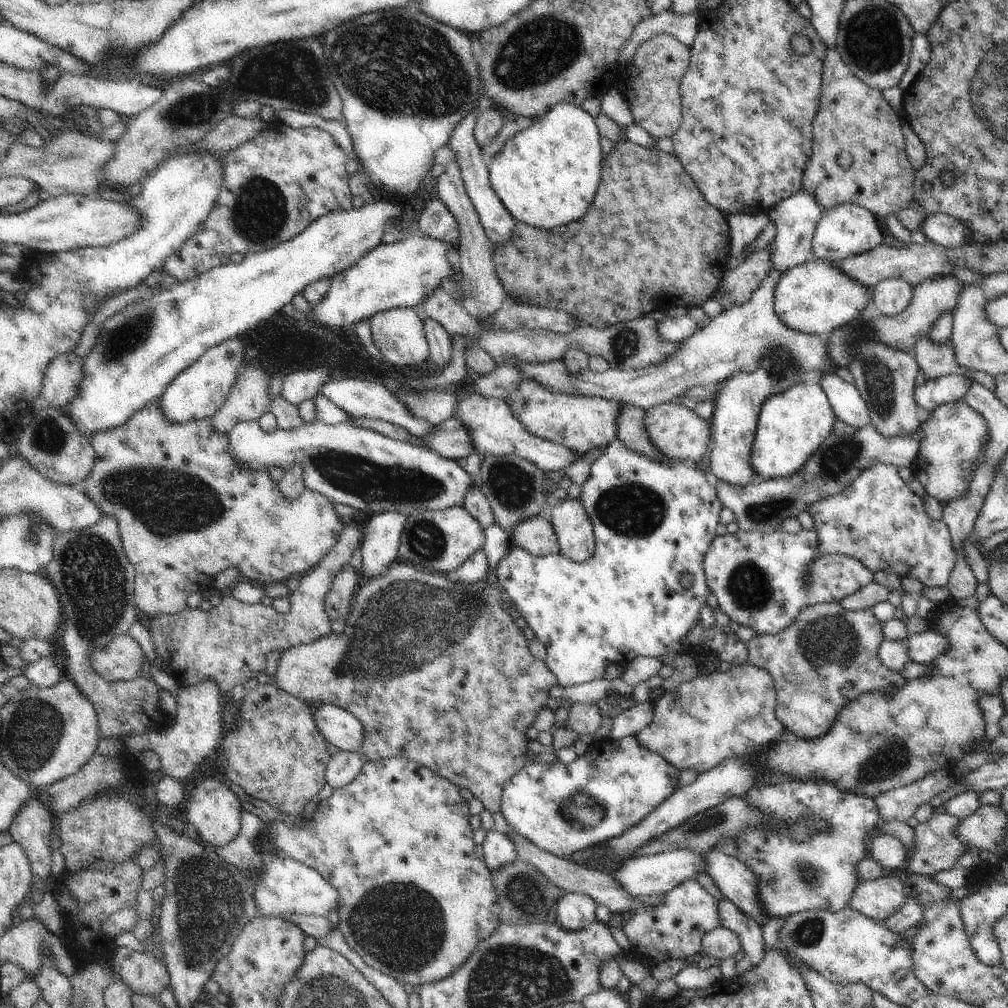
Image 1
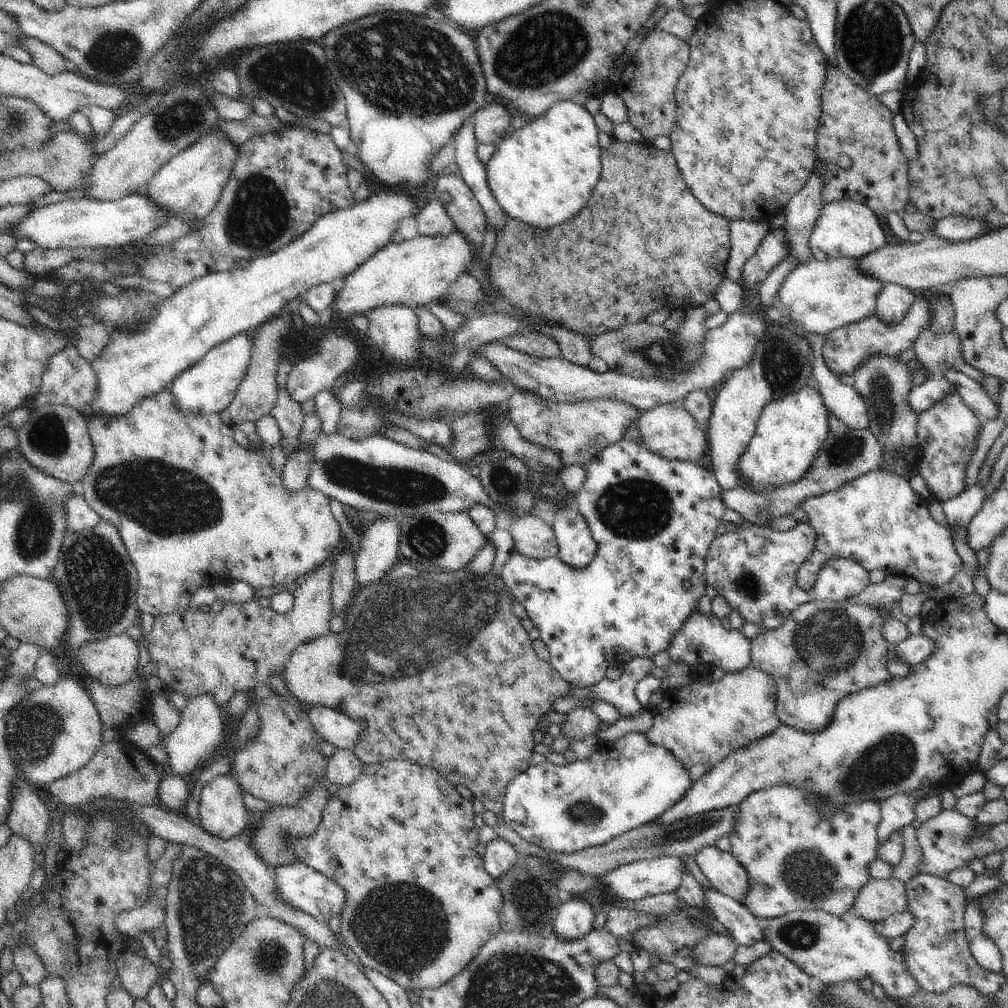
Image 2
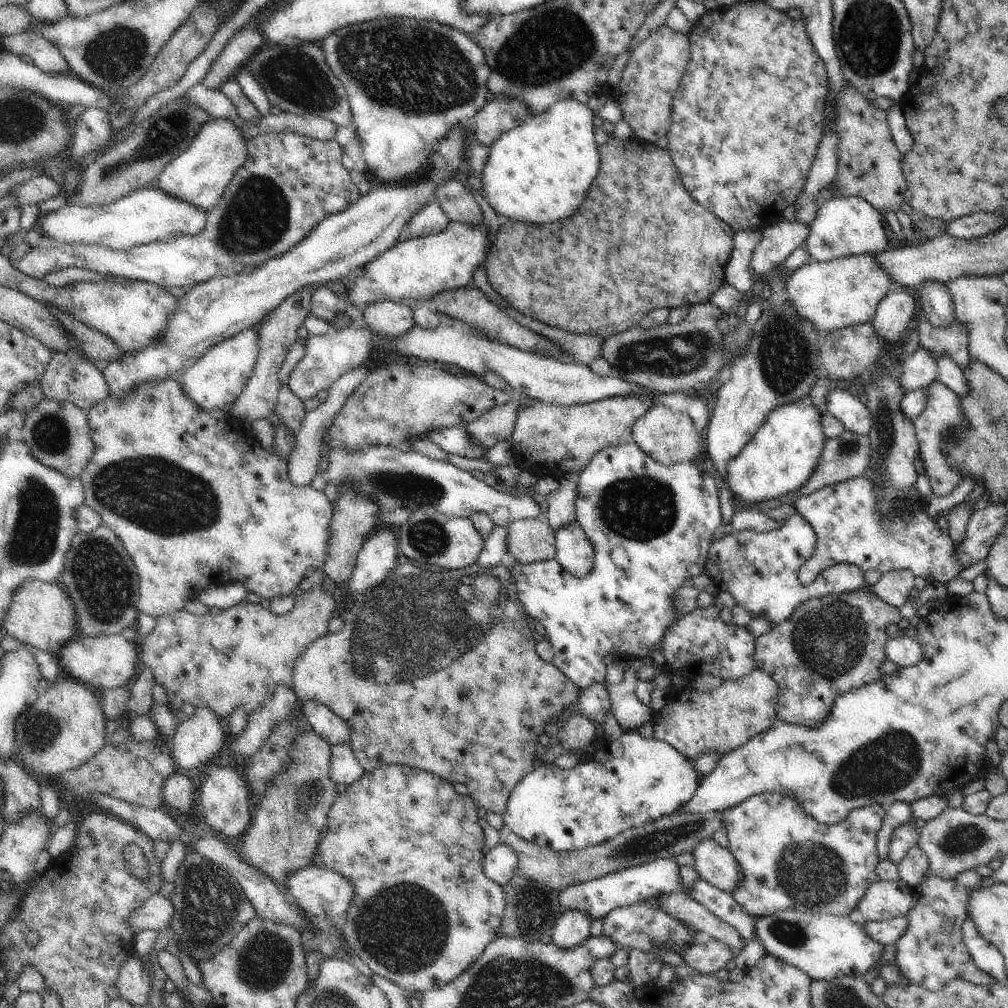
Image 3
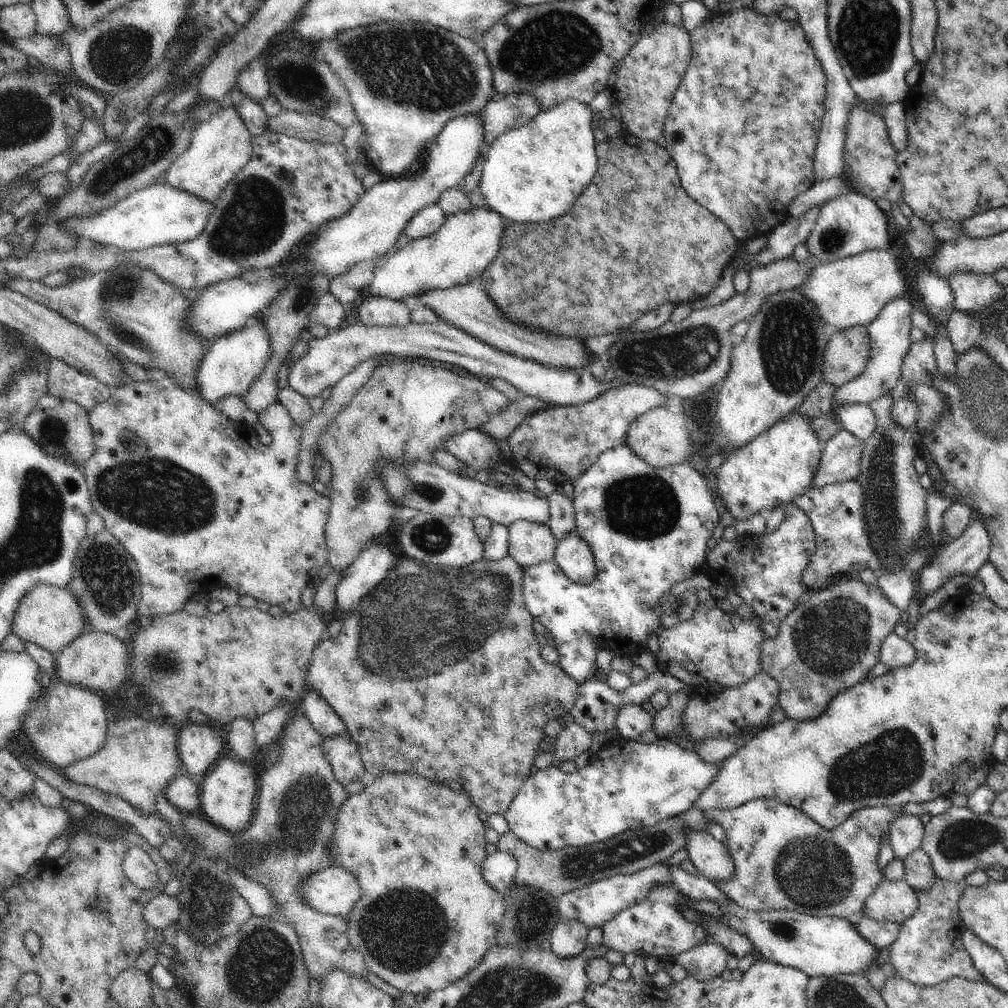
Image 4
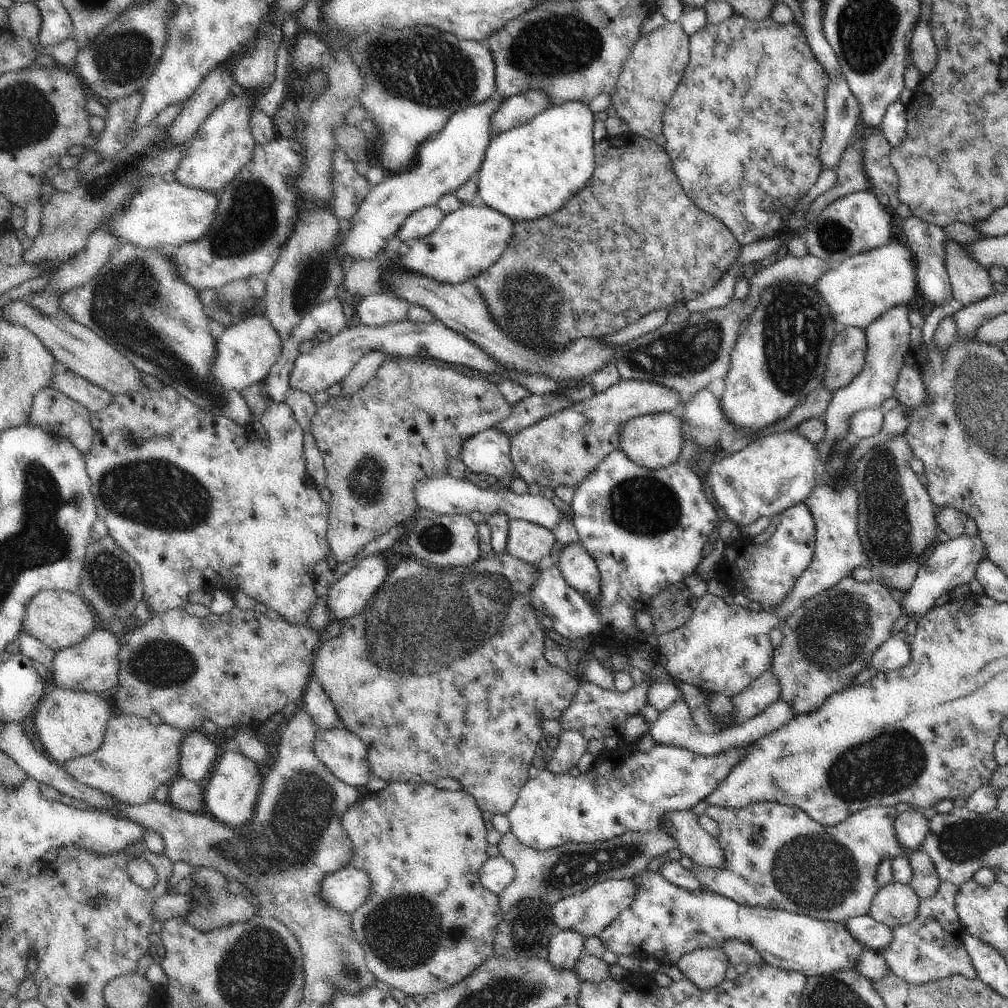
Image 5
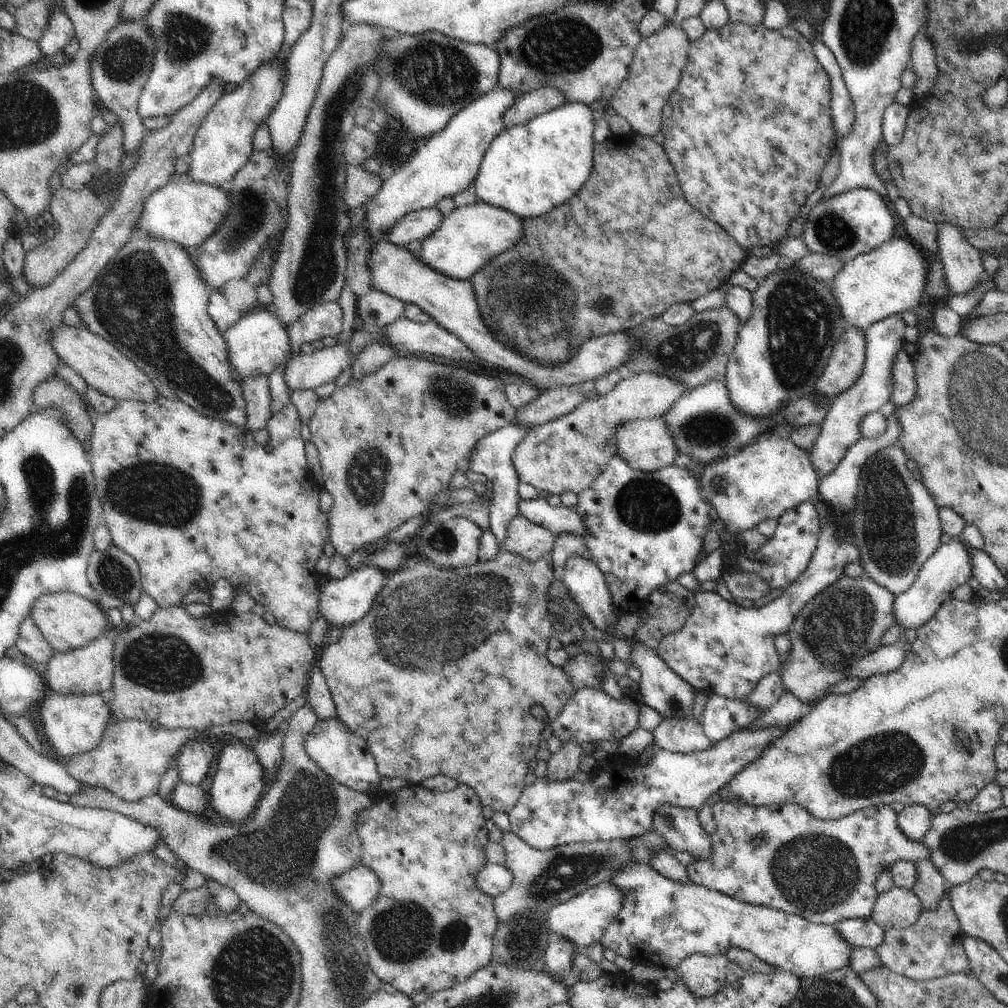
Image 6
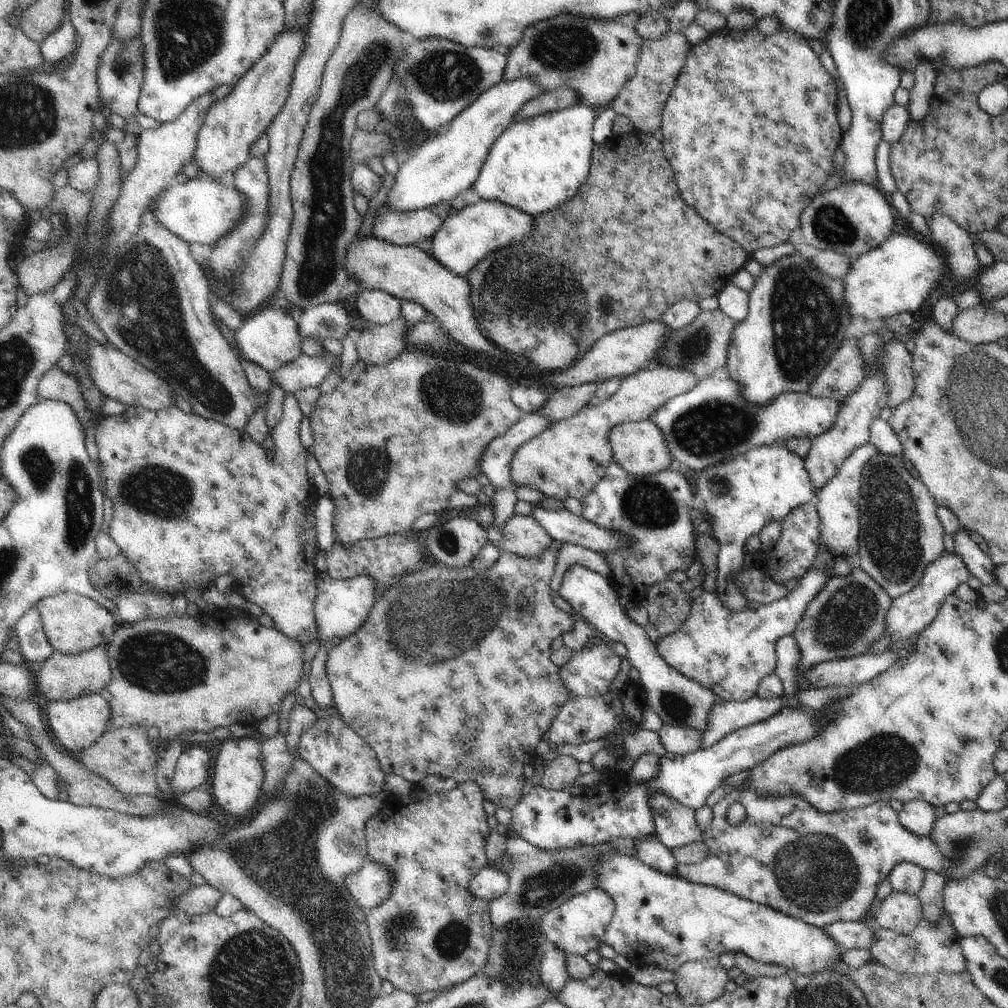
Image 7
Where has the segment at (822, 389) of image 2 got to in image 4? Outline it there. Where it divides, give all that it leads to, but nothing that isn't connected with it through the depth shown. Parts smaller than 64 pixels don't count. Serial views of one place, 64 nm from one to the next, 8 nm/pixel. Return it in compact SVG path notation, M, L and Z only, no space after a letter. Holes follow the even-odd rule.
M863 404L837 408L837 420L843 430L851 432L853 436L857 436L863 442L867 442L871 438L871 434L875 432L875 426L877 426L877 418L875 418L871 406L863 406Z

